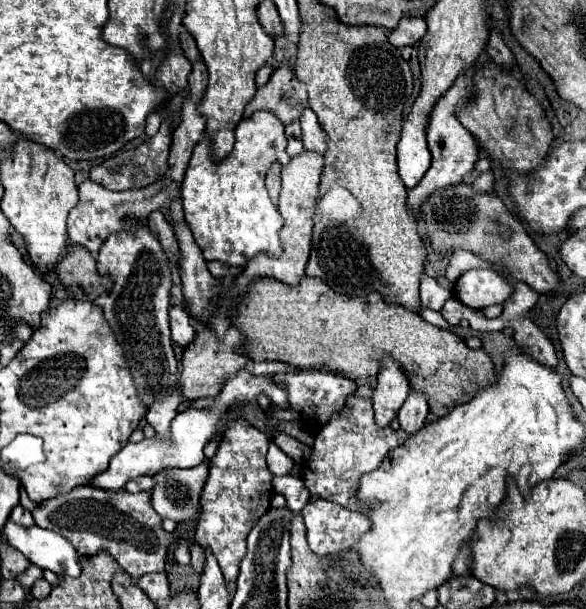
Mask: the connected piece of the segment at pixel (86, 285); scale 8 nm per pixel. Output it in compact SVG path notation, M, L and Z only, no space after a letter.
M75 247L55 267L61 283L73 291L73 299L93 301L111 287L109 277L101 277L95 267L95 257L85 247Z

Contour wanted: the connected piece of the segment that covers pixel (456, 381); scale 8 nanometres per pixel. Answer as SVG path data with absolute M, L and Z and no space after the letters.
M307 275L295 287L287 287L275 279L253 281L249 293L235 309L233 323L247 339L245 353L251 361L283 361L299 369L329 367L349 375L351 379L367 379L377 377L381 369L381 357L393 357L407 373L411 389L423 391L427 395L429 409L437 417L449 415L457 405L471 401L479 389L487 389L497 383L491 357L483 349L469 349L465 341L453 331L439 329L401 305L385 303L379 293L371 293L369 297L345 297L331 291L327 285L323 285L323 281Z

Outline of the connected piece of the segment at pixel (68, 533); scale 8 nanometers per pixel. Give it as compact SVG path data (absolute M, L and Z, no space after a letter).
M83 485L37 505L33 509L33 519L35 525L69 539L79 555L109 551L131 577L163 571L167 549L175 543L175 537L161 527L161 517L153 509L151 495L147 491L117 493Z

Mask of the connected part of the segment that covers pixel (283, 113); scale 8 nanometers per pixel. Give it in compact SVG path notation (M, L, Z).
M281 63L271 79L257 89L253 99L245 107L245 117L251 117L255 111L267 109L273 111L285 125L293 123L301 117L303 109L307 107L307 89L295 77L293 67Z

